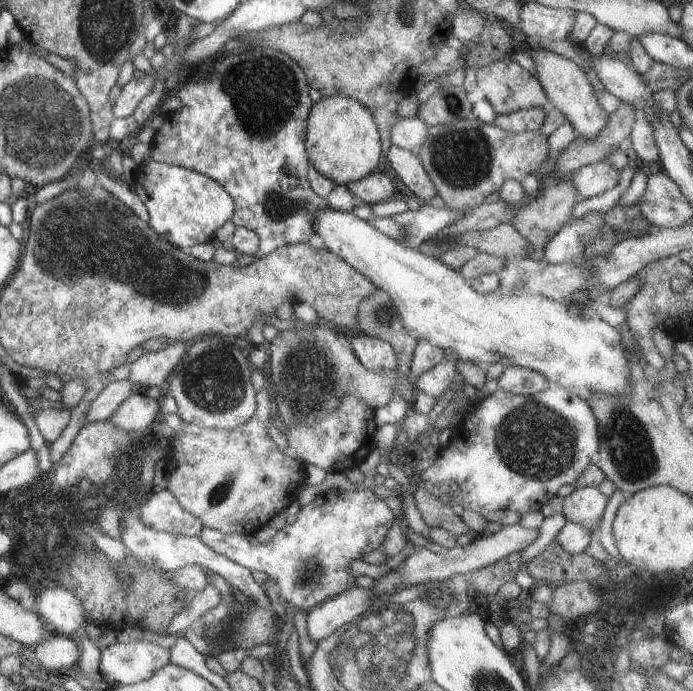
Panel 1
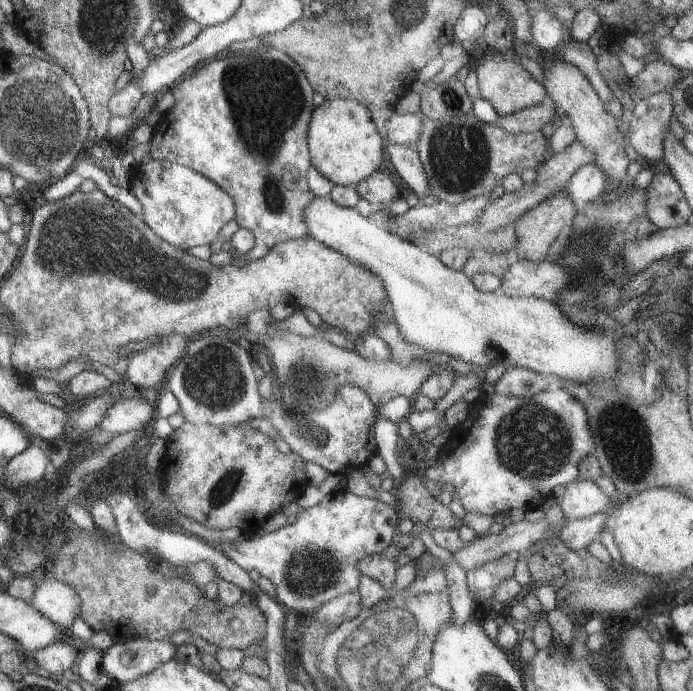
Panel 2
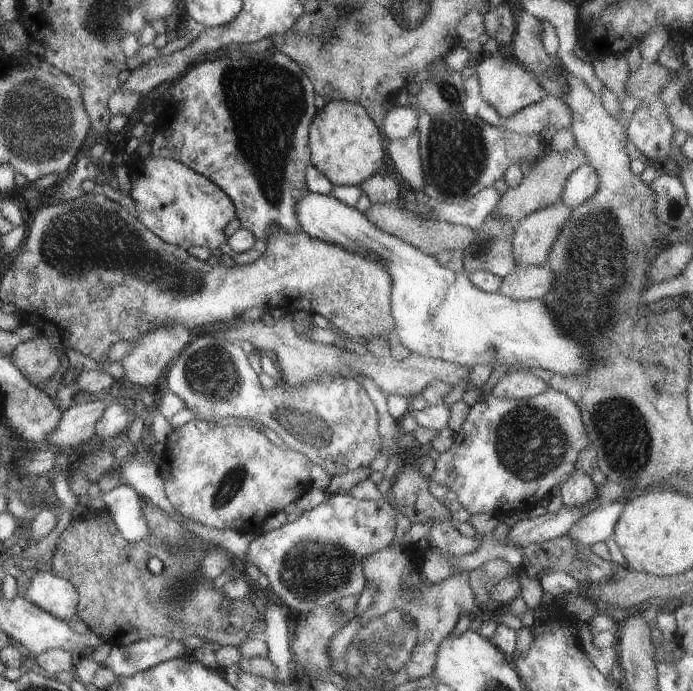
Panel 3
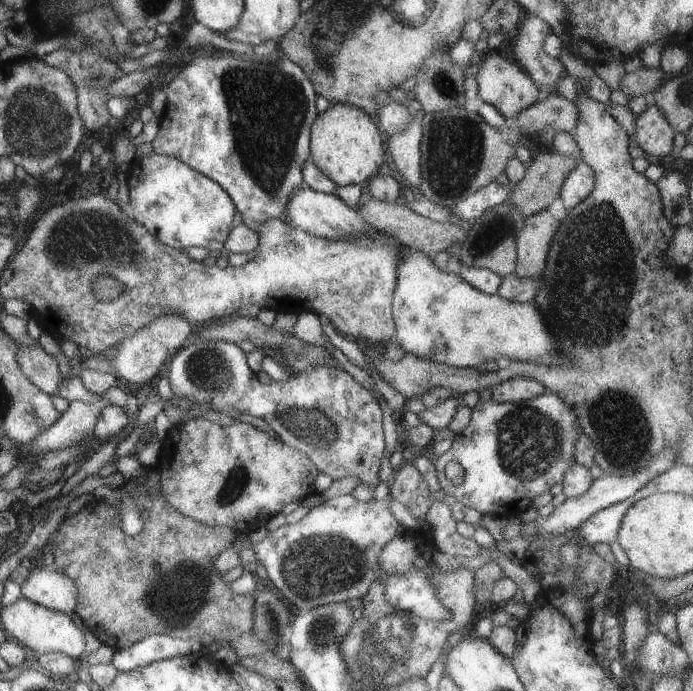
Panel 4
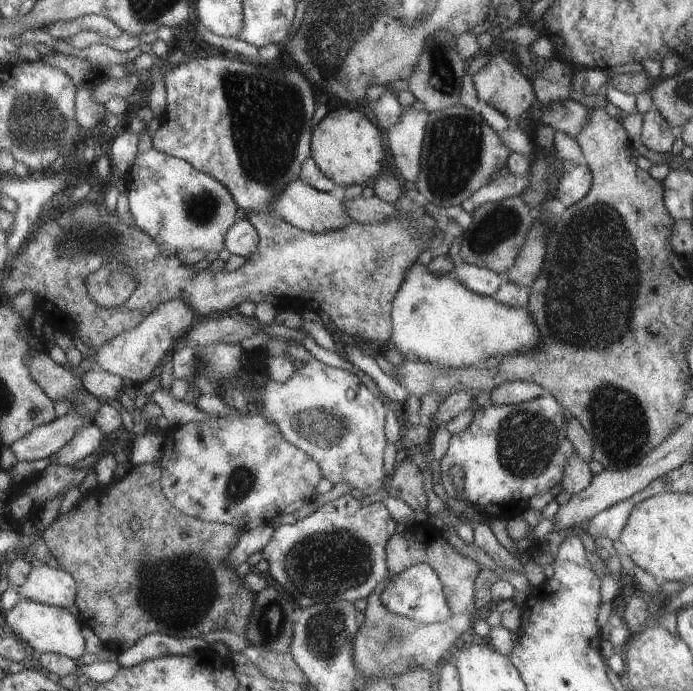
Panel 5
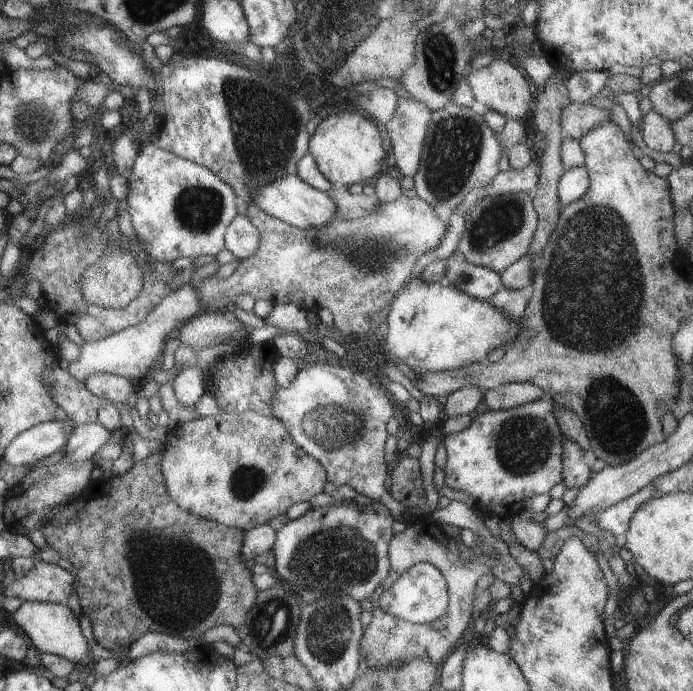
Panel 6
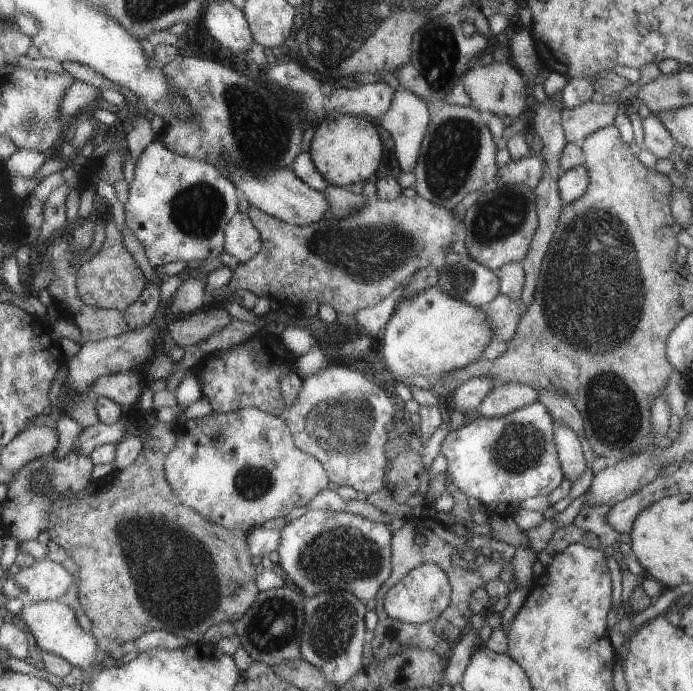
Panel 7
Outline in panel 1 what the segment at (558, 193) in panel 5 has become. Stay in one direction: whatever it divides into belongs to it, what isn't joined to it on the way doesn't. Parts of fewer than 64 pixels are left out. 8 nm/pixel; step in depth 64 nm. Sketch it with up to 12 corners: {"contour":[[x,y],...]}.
{"contour":[[601,160],[568,180],[579,199],[615,190],[619,171]]}

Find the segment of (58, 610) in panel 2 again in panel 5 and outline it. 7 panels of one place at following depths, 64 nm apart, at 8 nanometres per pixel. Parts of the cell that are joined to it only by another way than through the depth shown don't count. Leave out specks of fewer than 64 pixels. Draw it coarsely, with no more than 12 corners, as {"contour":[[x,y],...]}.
{"contour":[[31,567],[15,586],[19,599],[72,610],[69,572]]}

